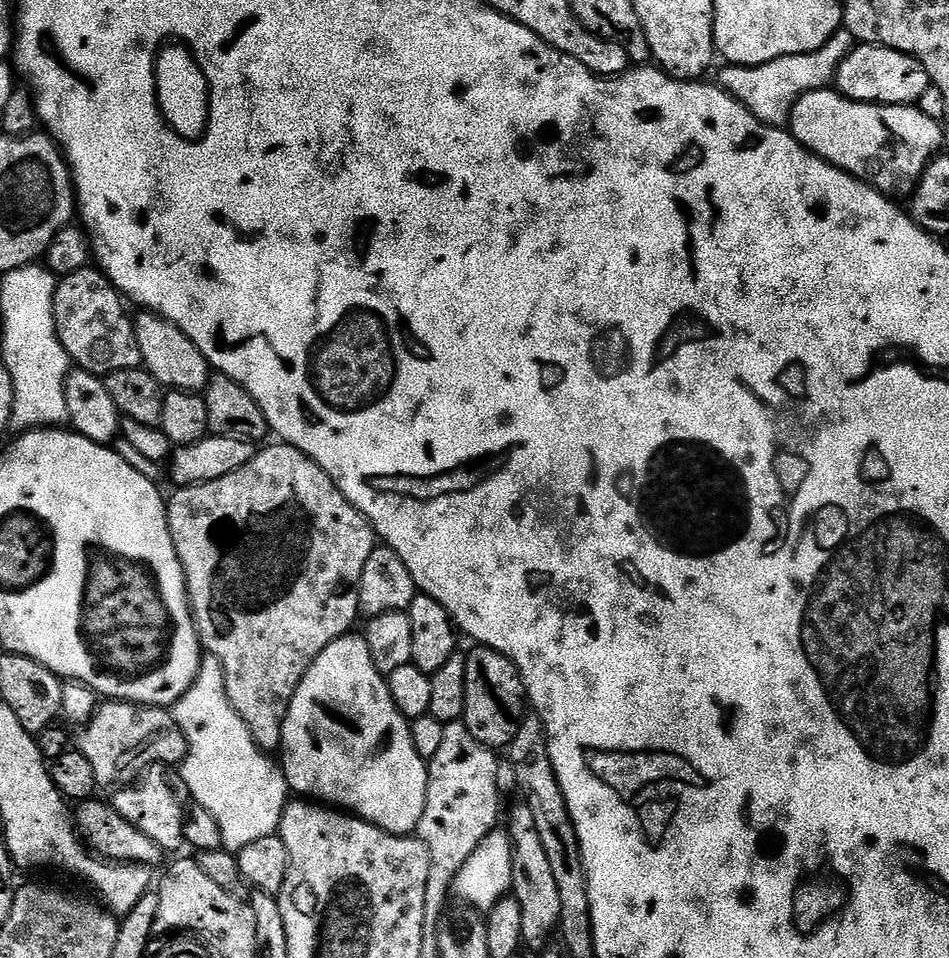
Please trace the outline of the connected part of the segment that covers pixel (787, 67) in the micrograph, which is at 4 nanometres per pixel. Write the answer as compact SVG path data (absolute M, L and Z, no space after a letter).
M847 30L832 35L822 47L806 54L794 54L774 58L765 64L747 68L741 64L728 64L720 72L719 87L730 93L738 103L746 106L754 118L764 124L784 126L789 123L796 101L808 92L827 89L835 81L836 71L854 47L852 36Z

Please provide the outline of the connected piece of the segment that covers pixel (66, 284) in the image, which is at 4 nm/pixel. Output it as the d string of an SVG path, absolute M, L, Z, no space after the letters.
M89 266L63 277L54 294L54 326L62 350L75 367L98 377L118 370L141 367L133 317L128 317L126 301L99 267Z

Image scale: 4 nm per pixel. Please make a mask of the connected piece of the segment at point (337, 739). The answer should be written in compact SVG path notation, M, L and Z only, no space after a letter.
M363 635L340 636L306 670L284 719L282 771L297 797L343 810L395 836L415 833L426 806L428 765L414 750L412 725L394 706L387 679L374 666Z

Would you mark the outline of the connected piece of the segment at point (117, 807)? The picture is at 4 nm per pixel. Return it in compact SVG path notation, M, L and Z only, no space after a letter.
M150 765L135 784L130 784L126 788L117 788L111 793L111 796L110 803L113 810L124 818L134 830L140 830L142 834L146 834L146 838L150 838L150 842L158 845L161 853L176 852L179 848L185 847L184 822L190 811L190 797L184 777L173 771L169 765Z

